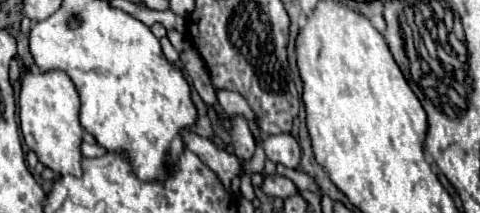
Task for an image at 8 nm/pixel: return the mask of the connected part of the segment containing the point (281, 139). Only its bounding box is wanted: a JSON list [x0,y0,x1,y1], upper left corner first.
[264,133,302,169]

